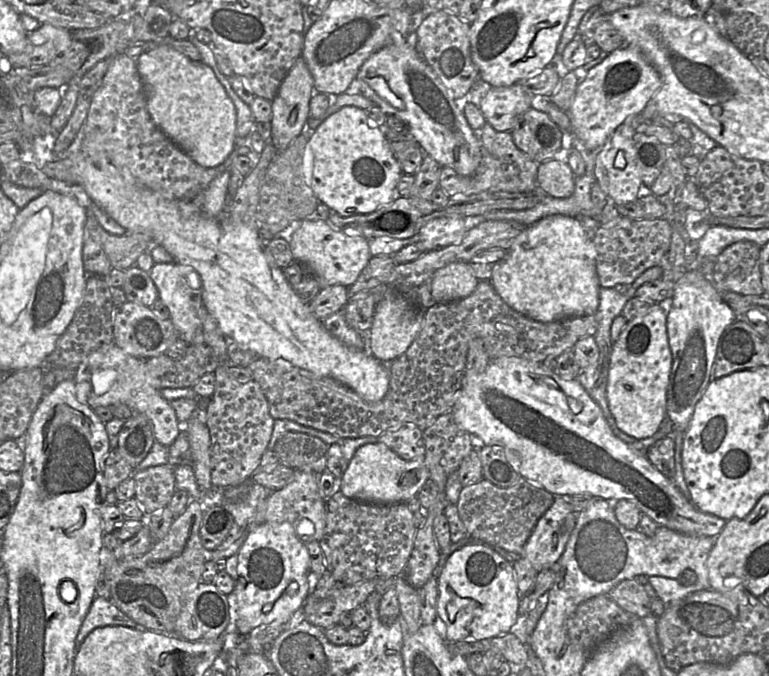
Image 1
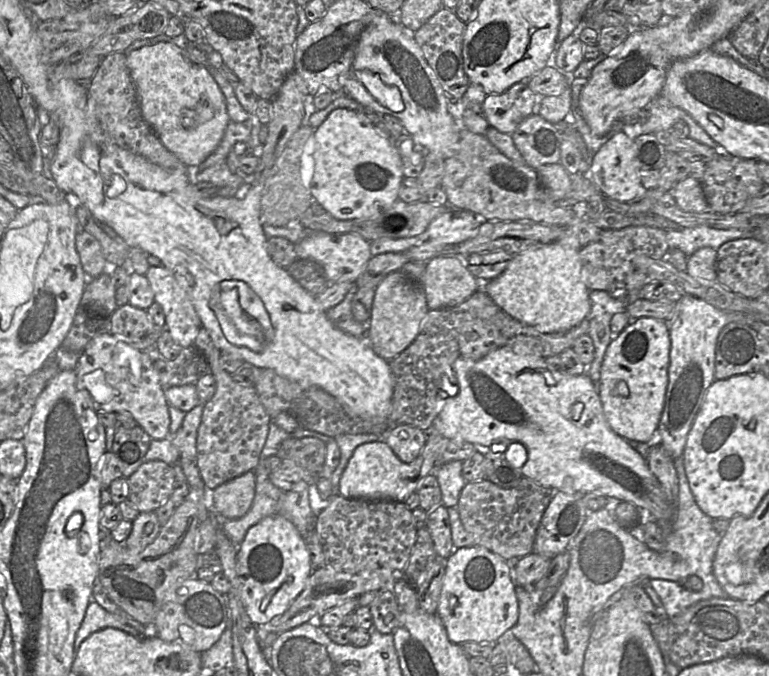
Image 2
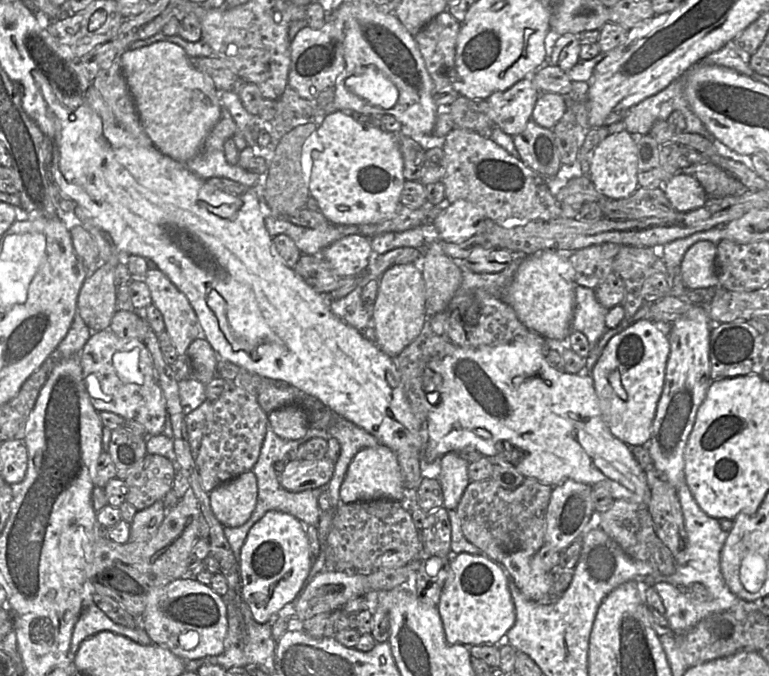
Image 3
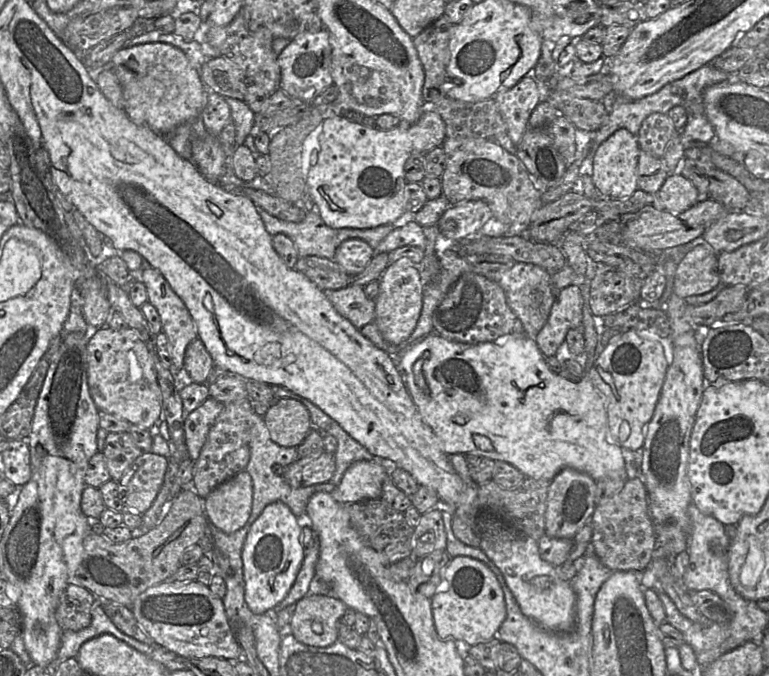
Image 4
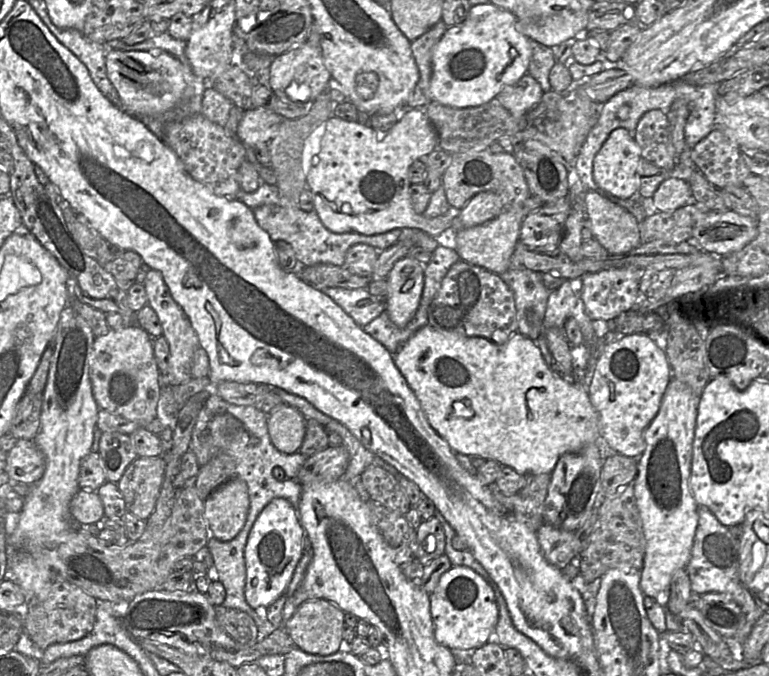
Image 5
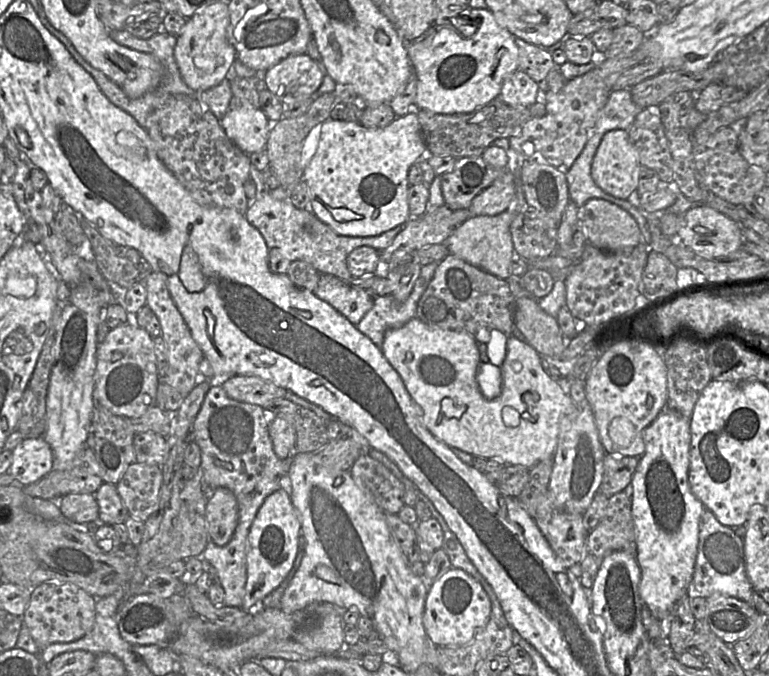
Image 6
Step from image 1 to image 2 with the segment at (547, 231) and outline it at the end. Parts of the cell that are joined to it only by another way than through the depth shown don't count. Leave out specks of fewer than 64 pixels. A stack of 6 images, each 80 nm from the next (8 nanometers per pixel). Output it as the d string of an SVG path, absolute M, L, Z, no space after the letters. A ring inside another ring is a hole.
M565 238L513 255L507 268L487 283L485 292L513 318L539 332L568 331L591 310L590 290L581 277L580 248L576 238Z

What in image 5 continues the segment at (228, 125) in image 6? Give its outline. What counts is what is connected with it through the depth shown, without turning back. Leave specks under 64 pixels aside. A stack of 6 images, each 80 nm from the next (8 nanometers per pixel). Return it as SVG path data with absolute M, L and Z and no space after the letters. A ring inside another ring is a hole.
M270 109L246 110L238 123L235 136L245 147L254 148L258 144L269 143L285 119Z

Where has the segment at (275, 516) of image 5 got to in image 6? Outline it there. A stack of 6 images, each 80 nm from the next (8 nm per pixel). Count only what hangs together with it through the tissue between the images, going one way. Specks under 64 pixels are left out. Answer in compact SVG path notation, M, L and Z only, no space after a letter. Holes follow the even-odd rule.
M289 477L280 479L281 488L269 495L259 508L247 538L247 581L242 609L249 611L261 605L262 600L275 590L290 572L299 546L301 524L291 501Z

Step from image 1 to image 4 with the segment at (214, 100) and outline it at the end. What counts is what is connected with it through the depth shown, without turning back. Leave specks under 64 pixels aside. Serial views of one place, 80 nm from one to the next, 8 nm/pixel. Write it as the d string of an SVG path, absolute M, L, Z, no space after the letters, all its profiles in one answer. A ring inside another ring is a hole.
M162 42L147 43L118 51L111 67L122 86L124 111L136 124L165 136L179 124L201 116L209 90L200 73L179 48Z

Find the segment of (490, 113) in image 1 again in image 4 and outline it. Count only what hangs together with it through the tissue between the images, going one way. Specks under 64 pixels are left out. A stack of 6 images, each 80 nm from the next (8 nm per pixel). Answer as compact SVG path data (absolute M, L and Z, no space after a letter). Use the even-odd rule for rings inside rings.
M525 75L512 88L498 92L493 98L506 125L506 133L517 147L528 129L532 111L541 101L538 83L532 75Z

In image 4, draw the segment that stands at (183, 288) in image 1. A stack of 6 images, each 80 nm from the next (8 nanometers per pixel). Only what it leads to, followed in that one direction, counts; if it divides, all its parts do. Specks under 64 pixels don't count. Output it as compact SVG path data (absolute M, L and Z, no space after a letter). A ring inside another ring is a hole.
M155 268L145 269L142 282L152 304L161 317L162 332L171 344L171 373L184 372L184 356L188 345L198 338L196 325L184 302L173 291L162 273Z

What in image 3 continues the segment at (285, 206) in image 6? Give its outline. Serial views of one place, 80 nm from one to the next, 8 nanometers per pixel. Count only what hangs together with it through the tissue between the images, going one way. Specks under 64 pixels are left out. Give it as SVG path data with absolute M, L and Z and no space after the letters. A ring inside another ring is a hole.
M266 216L264 222L270 236L288 235L295 242L301 253L307 255L321 254L333 242L347 235L361 234L357 225L327 223L316 228L308 228L273 216Z

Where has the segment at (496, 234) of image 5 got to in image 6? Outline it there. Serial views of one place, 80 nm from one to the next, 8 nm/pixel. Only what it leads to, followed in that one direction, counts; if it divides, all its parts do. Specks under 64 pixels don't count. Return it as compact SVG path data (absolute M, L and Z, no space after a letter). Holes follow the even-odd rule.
M517 179L515 196L504 212L495 216L474 216L464 221L444 242L445 246L450 254L500 279L507 280L511 275L511 263L515 256L510 225L519 214L526 212L527 209L524 191Z

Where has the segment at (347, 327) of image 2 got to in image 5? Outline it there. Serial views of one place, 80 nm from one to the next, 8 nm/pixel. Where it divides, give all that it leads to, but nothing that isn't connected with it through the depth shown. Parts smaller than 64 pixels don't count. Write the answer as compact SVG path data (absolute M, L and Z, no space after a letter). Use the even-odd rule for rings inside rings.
M326 287L321 291L331 298L354 322L364 327L386 310L384 296L374 296L367 288Z

